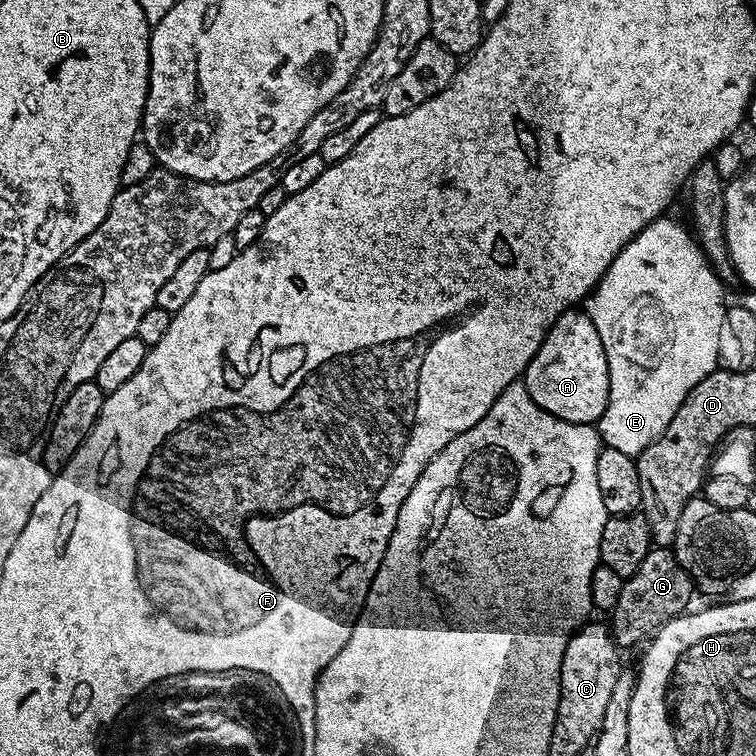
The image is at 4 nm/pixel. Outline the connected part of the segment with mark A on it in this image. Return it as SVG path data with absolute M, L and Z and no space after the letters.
M569 310L553 322L552 329L548 331L539 350L525 368L522 382L528 388L530 398L534 398L536 405L560 420L589 426L597 423L607 406L608 368L602 338L598 338L598 330L594 322L590 322L587 311Z

